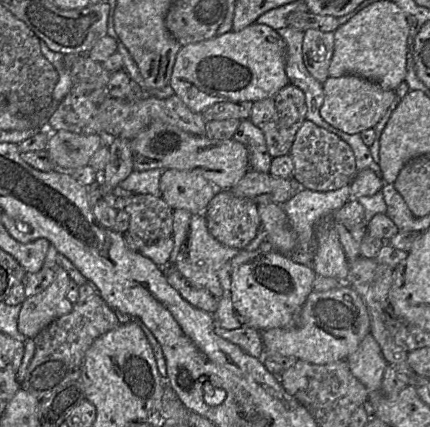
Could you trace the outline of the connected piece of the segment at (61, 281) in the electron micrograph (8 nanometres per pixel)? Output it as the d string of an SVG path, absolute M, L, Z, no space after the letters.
M56 268L52 284L43 292L24 300L17 321L21 334L34 340L53 321L72 311L74 305L67 299L71 282L65 270Z

